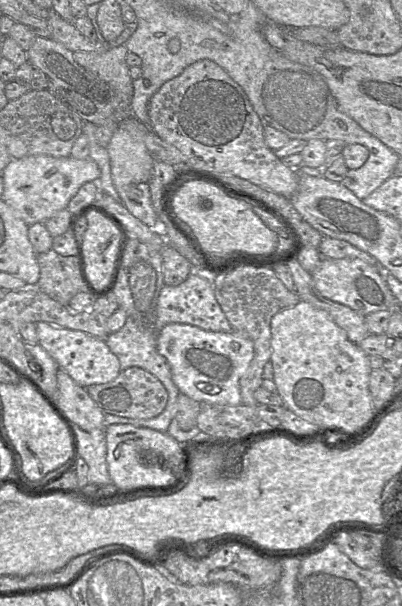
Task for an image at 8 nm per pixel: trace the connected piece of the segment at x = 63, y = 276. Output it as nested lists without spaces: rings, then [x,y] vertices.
[[[51,248],[37,254],[37,262],[40,270],[38,288],[60,304],[67,306],[77,293],[89,292],[82,279],[79,255],[62,256]]]

